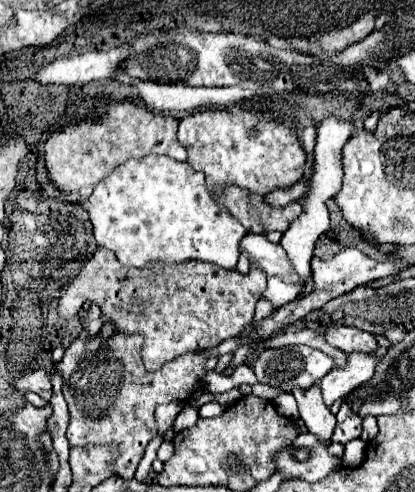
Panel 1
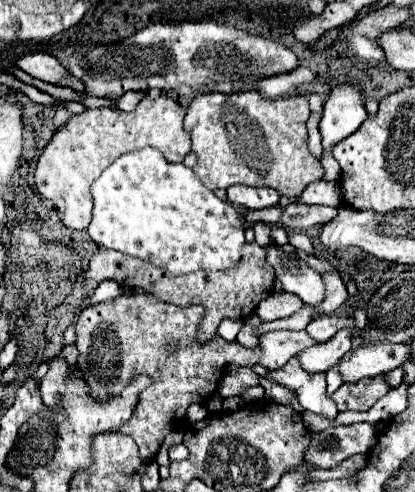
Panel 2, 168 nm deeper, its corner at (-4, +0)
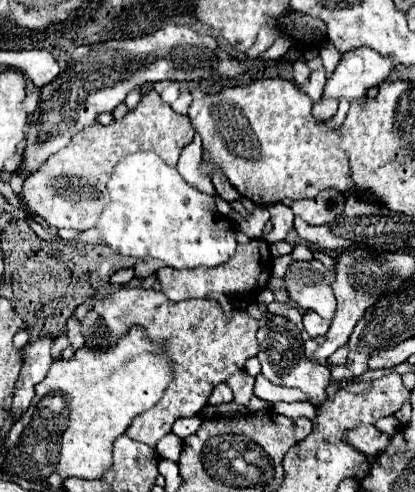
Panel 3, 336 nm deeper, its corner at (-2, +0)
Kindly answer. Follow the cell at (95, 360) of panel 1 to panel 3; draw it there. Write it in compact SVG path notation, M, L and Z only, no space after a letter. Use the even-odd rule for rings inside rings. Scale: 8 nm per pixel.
M120 288L94 304L82 320L82 334L88 348L106 348L116 344L130 326L142 326L150 340L168 342L166 354L174 360L174 380L166 388L160 402L148 412L134 418L126 434L132 440L156 446L158 440L170 432L178 418L198 416L200 408L208 404L212 388L234 372L244 368L244 362L260 352L256 342L258 322L240 308L234 308L230 318L216 300L186 300L172 302L162 292L152 288Z

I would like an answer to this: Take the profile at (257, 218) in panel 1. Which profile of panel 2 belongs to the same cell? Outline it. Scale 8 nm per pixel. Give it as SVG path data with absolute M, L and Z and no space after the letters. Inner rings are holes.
M292 202L284 208L280 224L292 230L306 230L310 226L330 222L336 216L336 212L338 208L330 208L330 206L308 206L308 204Z

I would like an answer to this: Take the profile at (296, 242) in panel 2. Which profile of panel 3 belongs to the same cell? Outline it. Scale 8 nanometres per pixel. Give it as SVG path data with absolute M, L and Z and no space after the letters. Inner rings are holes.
M281 202L269 207L270 221L273 223L271 232L264 234L262 239L268 244L285 240L288 230L291 228L291 221L294 221L292 210Z

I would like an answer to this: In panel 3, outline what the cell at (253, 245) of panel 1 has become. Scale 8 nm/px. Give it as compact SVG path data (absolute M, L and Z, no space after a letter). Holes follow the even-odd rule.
M292 262L286 272L290 300L300 308L318 312L324 320L332 320L336 312L336 298L330 284L324 284L320 274L312 268L310 262Z

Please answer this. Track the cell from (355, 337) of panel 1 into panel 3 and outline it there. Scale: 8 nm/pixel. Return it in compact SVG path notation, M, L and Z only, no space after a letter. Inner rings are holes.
M308 310L308 312L302 316L302 322L304 322L306 332L308 332L312 338L316 338L316 336L320 336L320 334L326 334L328 328L330 328L330 322L328 322L328 320L322 320L322 318L320 318L316 312L312 312L312 310Z

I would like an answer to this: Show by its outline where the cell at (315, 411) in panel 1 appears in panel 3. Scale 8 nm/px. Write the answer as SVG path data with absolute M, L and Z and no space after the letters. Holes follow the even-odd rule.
M268 314L266 326L258 330L258 360L262 364L262 374L278 386L288 386L288 388L300 388L306 392L312 400L314 406L322 404L326 400L326 388L330 384L330 368L322 366L318 362L312 362L304 354L304 340L300 336L300 330L294 322L290 322L286 316L278 314Z

